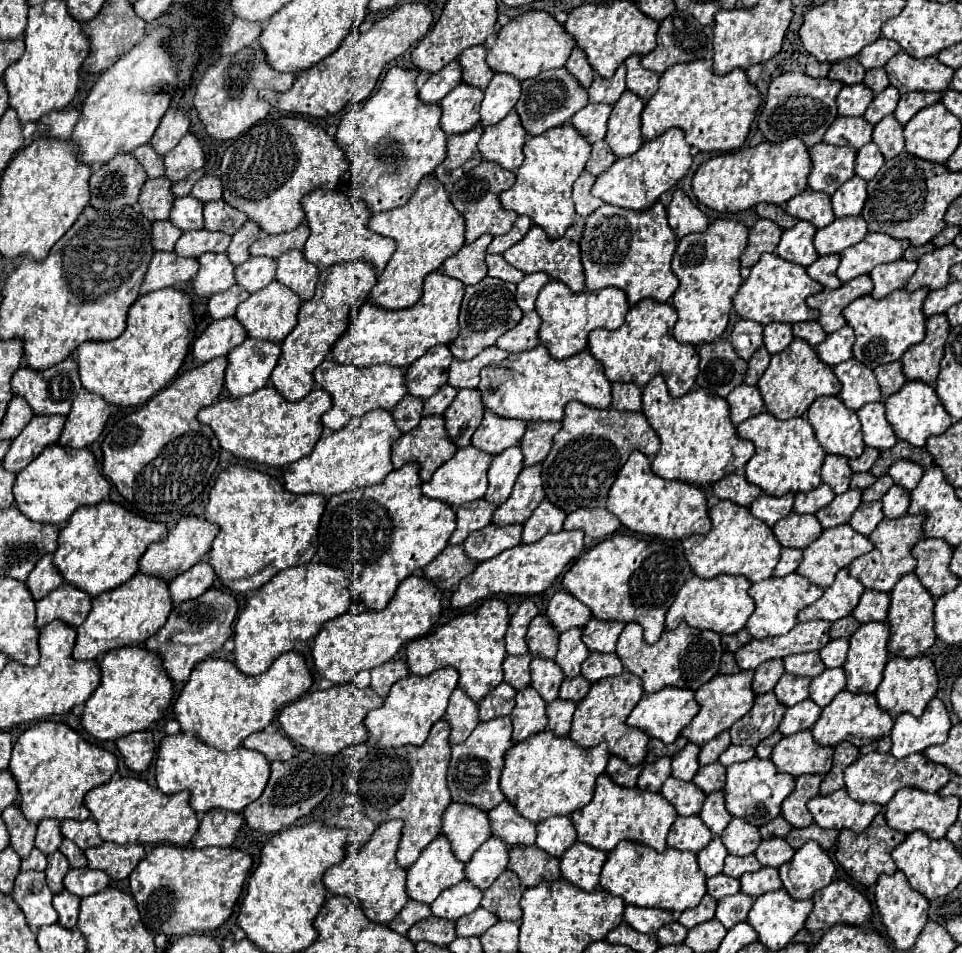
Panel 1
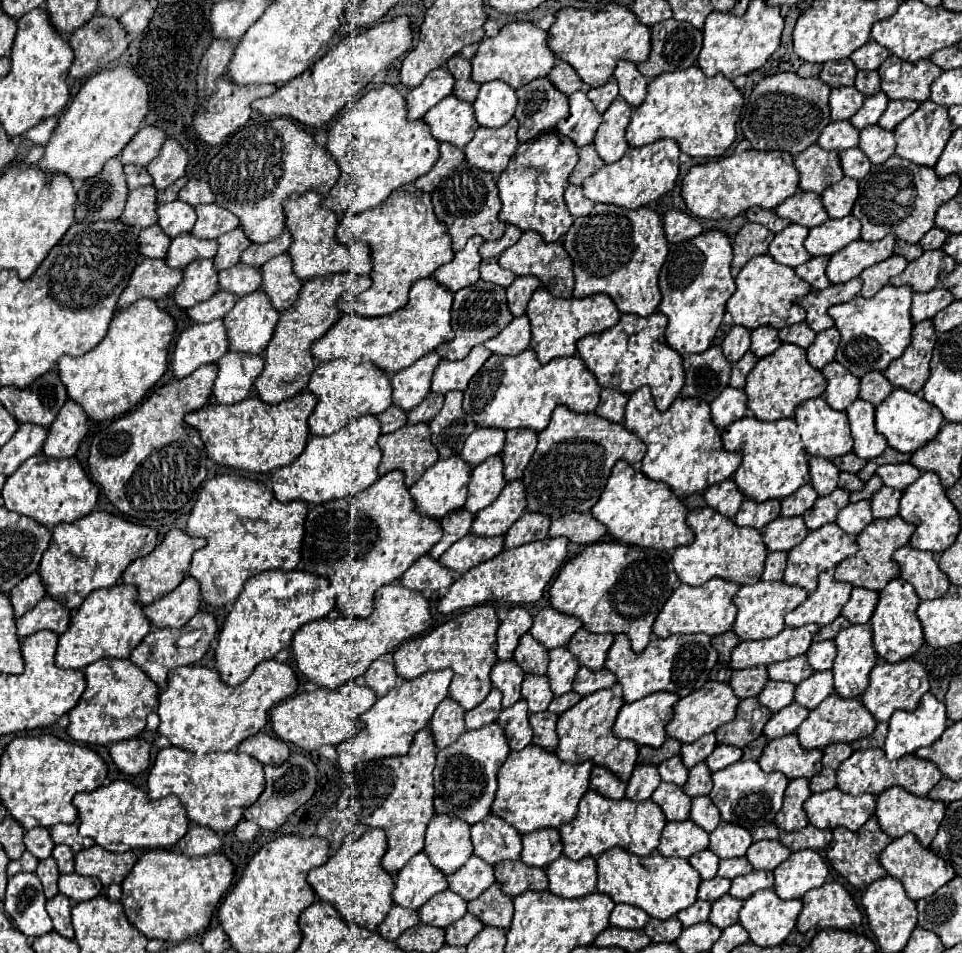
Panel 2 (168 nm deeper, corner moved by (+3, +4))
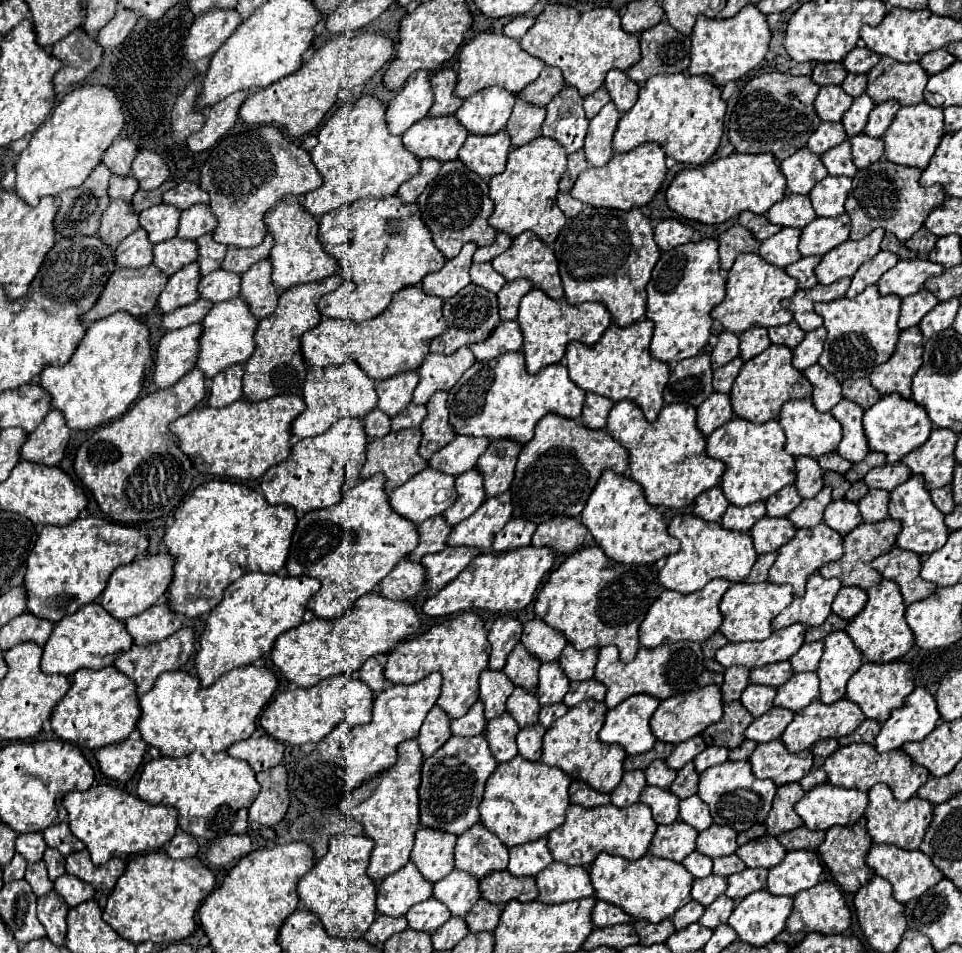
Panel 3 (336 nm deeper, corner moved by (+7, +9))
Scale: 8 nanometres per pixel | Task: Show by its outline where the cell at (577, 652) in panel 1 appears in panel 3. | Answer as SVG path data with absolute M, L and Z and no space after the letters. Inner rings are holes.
M543 662L539 668L539 686L537 696L541 706L549 706L555 702L561 702L563 696L569 690L569 680L565 672L561 670L559 662Z

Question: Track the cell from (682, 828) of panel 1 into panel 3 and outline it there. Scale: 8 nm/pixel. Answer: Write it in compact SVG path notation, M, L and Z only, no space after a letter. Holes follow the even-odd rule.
M677 820L673 824L661 824L657 826L649 852L659 858L681 862L685 856L689 856L695 850L697 836L699 832L693 826L685 824L683 820Z

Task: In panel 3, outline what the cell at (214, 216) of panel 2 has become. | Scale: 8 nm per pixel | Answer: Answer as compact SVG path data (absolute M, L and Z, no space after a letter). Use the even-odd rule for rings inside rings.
M195 204L181 214L179 234L185 240L195 240L207 232L213 232L217 228L217 216L211 212L209 204Z

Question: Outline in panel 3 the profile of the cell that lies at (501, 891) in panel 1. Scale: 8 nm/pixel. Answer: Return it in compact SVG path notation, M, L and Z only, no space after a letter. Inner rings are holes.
M479 898L475 906L467 912L465 922L469 926L469 932L493 932L501 918L501 906L493 902L485 902L485 898Z

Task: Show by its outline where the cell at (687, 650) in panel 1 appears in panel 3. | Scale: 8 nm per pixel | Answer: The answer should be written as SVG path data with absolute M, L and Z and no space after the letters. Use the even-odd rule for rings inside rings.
M671 642L671 644L661 644L655 648L639 648L637 656L633 662L621 662L617 646L605 646L599 652L599 662L595 666L595 678L603 682L609 690L605 696L605 704L609 708L615 708L619 702L633 694L651 694L659 700L665 700L669 696L689 692L697 688L697 678L703 672L703 650L699 642Z

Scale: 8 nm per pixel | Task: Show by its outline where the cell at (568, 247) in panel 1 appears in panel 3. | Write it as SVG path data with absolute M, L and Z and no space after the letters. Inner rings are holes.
M523 232L523 234L519 234L519 236L511 242L509 250L503 252L501 256L493 258L491 264L493 264L493 268L495 268L499 274L503 274L507 280L527 278L527 280L533 282L535 288L543 290L543 292L545 292L547 296L551 296L553 300L563 298L563 284L561 284L559 270L557 270L557 258L555 258L553 250L551 250L545 242L541 242L541 240L537 238L537 234L533 234L533 232Z

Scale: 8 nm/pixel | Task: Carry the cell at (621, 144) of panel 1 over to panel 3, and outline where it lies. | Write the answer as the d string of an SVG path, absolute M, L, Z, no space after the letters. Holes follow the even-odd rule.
M613 102L605 104L601 112L591 120L587 138L585 138L585 154L591 166L605 166L613 156L613 134L615 126L621 118L621 112Z

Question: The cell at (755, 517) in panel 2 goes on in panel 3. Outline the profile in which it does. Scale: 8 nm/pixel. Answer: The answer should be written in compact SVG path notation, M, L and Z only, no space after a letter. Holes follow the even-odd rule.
M755 502L755 504L749 504L745 508L729 506L727 512L725 512L725 516L723 516L723 528L739 530L739 532L749 532L751 526L757 520L761 520L765 514L767 514L765 502Z

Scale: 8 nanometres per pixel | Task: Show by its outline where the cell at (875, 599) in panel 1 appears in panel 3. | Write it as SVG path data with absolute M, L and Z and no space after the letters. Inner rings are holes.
M849 586L849 588L839 590L839 594L837 594L831 608L837 616L851 620L863 610L865 602L867 602L867 592L863 588L851 588Z

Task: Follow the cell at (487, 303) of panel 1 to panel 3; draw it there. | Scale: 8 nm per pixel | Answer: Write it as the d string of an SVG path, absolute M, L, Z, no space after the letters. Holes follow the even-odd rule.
M473 282L465 286L459 294L445 300L443 316L447 320L449 330L431 342L431 352L439 352L439 354L453 354L459 346L483 342L501 322L499 310L497 310L497 296L481 286L475 286Z

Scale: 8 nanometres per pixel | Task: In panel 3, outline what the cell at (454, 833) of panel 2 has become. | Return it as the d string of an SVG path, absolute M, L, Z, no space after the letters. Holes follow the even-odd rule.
M423 826L415 834L411 860L429 882L437 882L455 868L453 866L455 844L457 844L455 834Z

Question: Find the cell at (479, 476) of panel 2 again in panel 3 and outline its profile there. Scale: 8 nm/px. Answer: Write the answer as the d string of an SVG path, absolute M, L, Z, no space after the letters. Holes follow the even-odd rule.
M471 468L457 476L455 488L457 488L457 500L455 504L443 512L449 524L459 524L461 520L469 518L485 500L485 478L477 468Z

